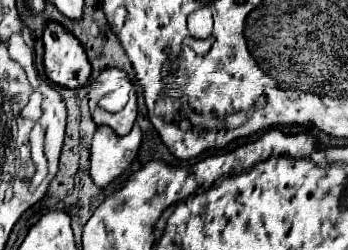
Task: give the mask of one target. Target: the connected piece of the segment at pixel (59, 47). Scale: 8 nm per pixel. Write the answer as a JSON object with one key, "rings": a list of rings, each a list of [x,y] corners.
{"rings":[[[48,23],[44,29],[44,69],[54,85],[80,89],[88,83],[92,65],[74,35],[58,23]]]}

